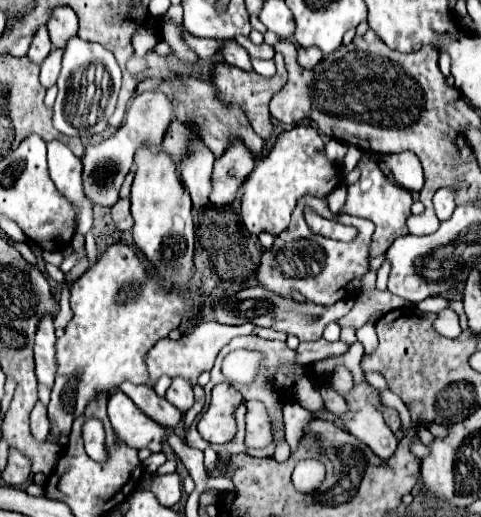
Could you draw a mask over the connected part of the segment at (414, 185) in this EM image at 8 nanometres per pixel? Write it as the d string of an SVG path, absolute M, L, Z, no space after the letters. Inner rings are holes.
M413 152L387 154L383 162L391 170L395 182L399 182L403 188L411 192L419 192L423 188L423 168Z

